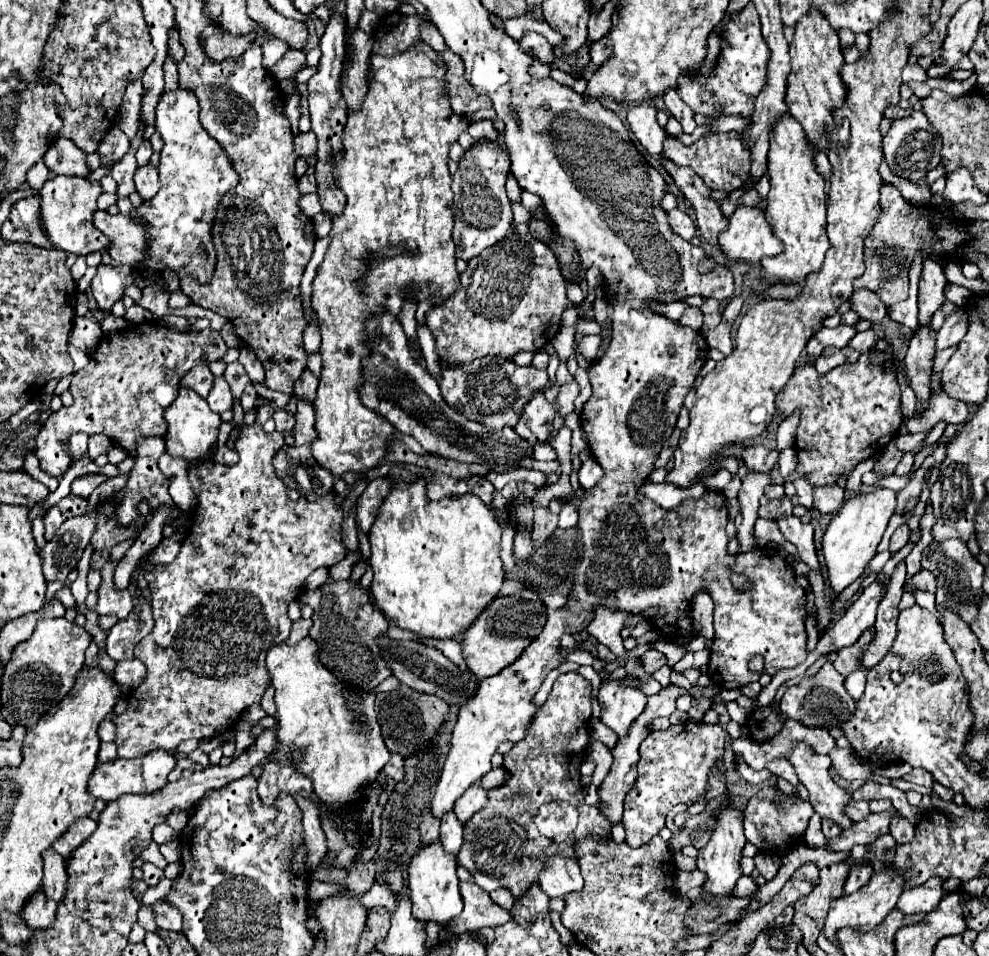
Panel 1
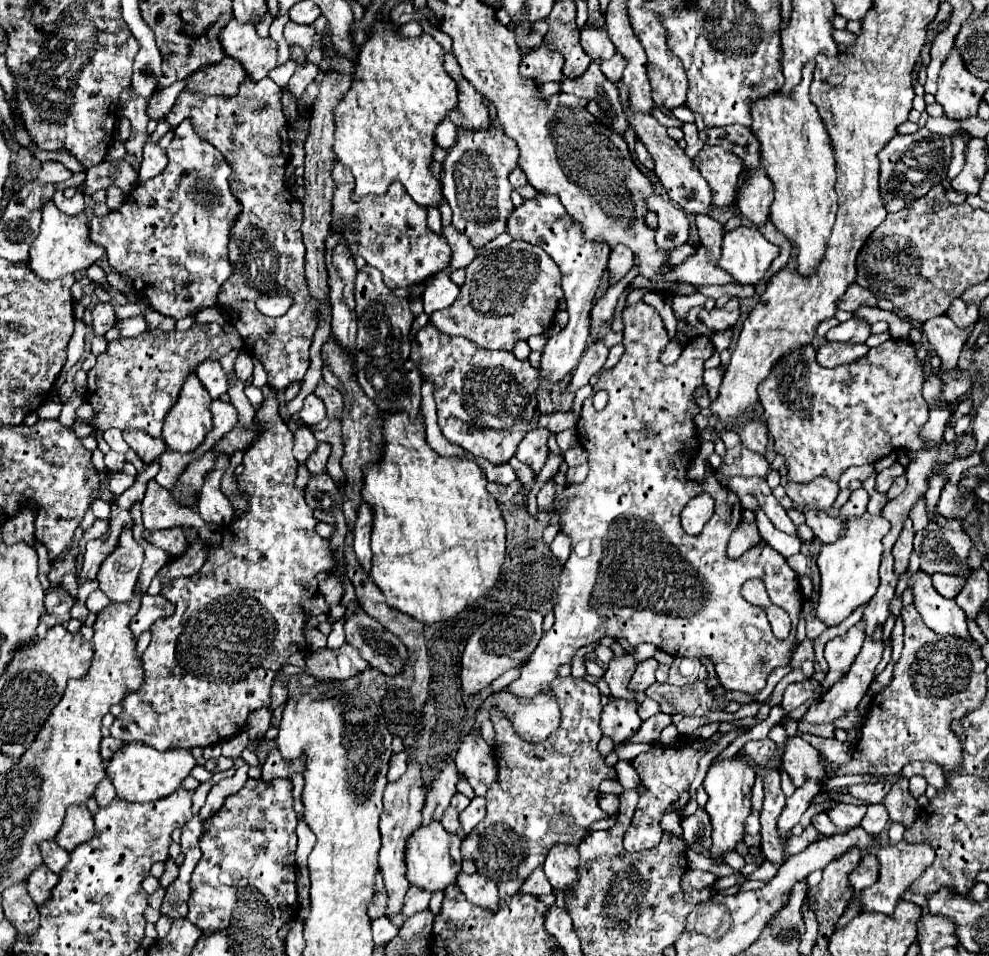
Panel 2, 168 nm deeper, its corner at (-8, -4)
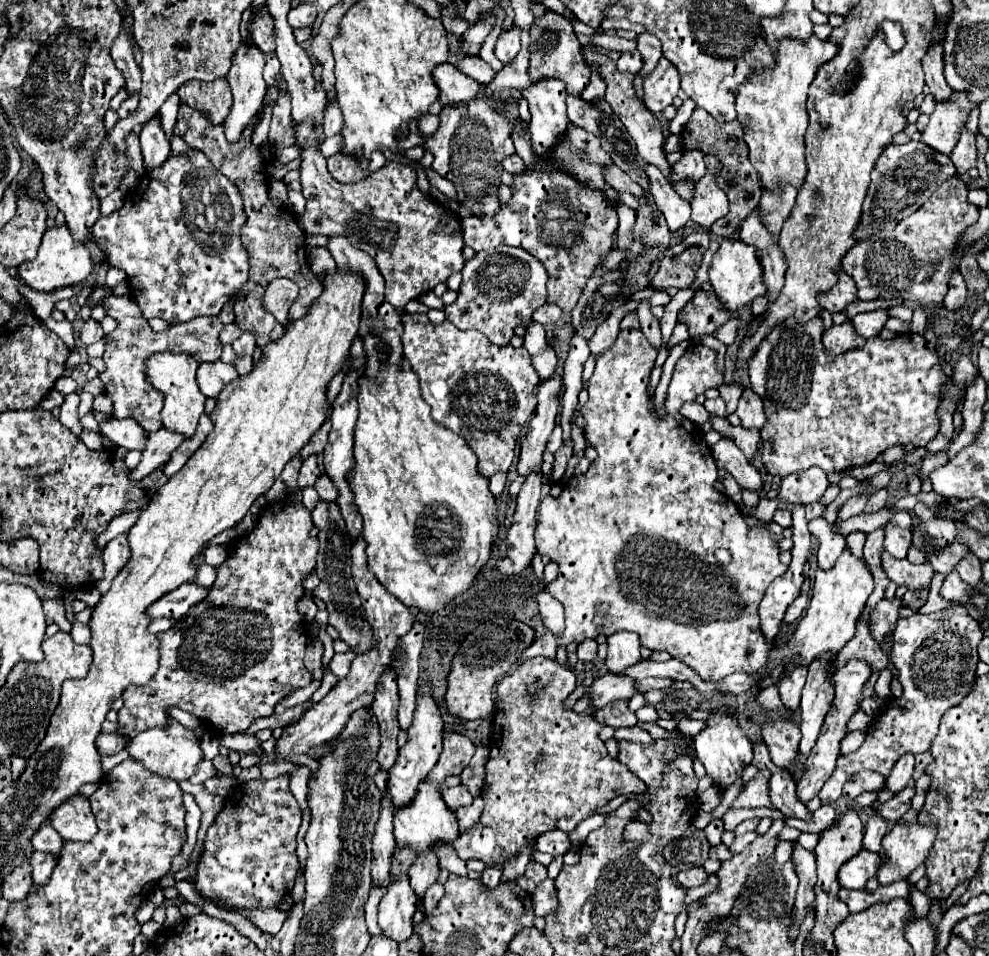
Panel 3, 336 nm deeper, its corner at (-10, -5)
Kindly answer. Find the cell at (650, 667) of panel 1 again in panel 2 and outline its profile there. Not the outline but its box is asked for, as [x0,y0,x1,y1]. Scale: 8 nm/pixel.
[628,658,658,692]

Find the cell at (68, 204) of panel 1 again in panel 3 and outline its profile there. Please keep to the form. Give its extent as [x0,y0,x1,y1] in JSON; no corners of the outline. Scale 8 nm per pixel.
[18,225,92,291]

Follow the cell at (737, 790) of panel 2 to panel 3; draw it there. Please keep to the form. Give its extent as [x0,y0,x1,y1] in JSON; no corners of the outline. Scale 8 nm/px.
[694,715,754,793]

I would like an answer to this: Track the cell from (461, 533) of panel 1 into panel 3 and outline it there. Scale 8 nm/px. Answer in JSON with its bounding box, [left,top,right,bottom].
[348,359,500,613]

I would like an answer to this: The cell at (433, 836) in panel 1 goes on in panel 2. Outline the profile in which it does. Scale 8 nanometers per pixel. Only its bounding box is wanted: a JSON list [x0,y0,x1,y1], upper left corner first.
[424,764,460,824]

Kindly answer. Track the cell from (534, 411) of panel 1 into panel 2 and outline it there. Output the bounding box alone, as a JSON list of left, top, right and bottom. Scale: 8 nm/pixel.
[516,428,548,474]

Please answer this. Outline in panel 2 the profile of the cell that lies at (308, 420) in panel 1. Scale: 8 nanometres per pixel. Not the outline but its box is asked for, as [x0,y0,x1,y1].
[306,442,330,474]

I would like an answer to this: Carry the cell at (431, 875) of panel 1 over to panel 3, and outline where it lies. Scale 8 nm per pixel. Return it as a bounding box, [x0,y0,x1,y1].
[394,781,460,855]

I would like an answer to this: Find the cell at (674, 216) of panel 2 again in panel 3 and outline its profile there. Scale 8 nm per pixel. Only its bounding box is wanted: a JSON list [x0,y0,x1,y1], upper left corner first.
[604,165,646,197]

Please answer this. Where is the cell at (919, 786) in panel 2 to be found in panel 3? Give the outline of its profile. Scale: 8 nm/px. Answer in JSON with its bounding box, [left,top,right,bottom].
[872,779,914,821]

